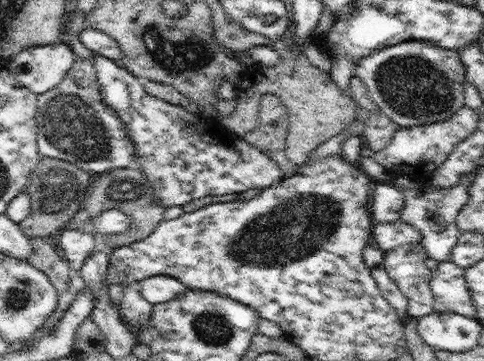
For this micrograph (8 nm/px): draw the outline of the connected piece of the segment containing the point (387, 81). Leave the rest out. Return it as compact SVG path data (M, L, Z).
M408 40L376 50L354 66L354 74L366 85L371 99L400 127L424 126L442 122L466 106L464 81L466 69L456 49L446 49L422 40Z

